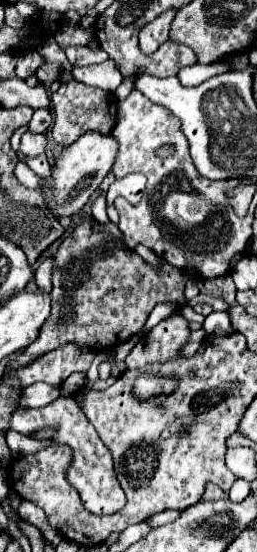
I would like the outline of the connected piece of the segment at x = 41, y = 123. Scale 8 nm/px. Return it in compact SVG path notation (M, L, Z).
M37 109L27 127L33 133L45 133L51 127L51 121L53 121L53 117L51 117L49 109Z

